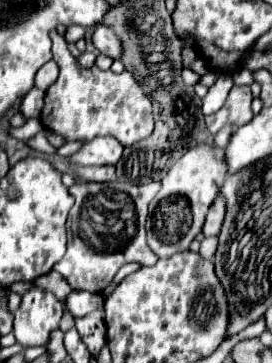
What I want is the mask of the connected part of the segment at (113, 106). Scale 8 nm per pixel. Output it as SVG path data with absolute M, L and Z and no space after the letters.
M53 30L53 60L59 66L59 78L45 92L45 106L41 110L41 122L47 130L63 136L67 142L89 142L97 136L113 136L123 146L145 140L153 132L151 98L143 92L137 80L125 70L115 74L111 70L81 68L69 54L67 42Z

